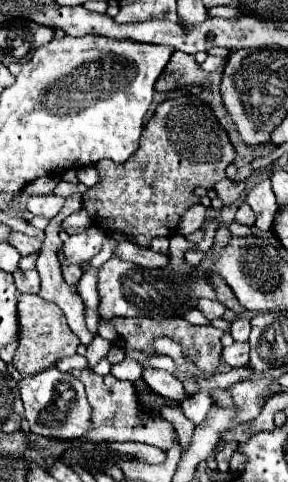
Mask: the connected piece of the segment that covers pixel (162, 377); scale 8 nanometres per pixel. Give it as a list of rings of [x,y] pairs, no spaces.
[[[145,367],[143,369],[143,379],[145,383],[155,391],[159,393],[161,397],[167,397],[167,399],[175,399],[175,401],[183,401],[187,397],[187,393],[183,391],[183,385],[179,379],[175,379],[171,373],[167,371],[159,371],[159,369],[151,369],[151,367]]]

